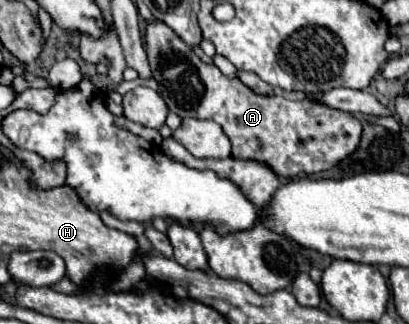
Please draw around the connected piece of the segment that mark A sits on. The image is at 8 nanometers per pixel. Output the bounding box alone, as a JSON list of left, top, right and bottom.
[145,21,361,177]

